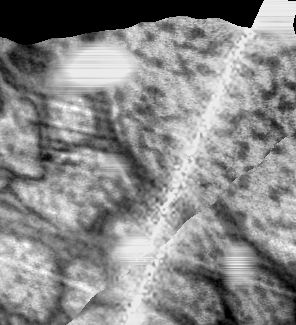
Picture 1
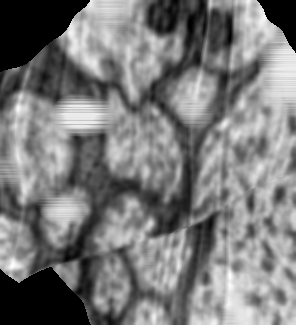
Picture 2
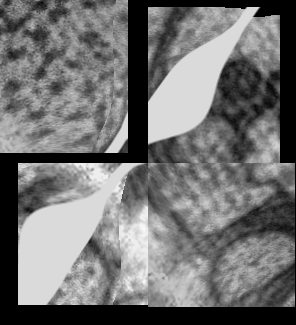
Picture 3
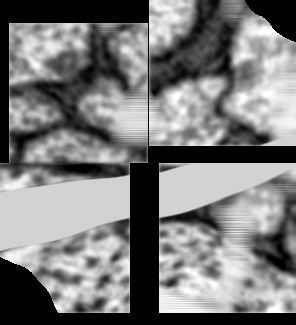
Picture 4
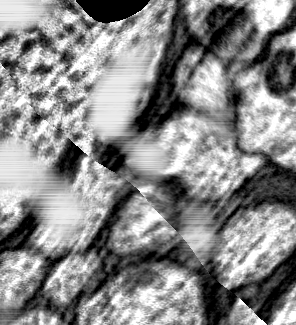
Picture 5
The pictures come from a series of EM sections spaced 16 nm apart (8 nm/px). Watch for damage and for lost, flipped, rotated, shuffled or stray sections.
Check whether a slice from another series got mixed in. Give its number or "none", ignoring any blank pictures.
none

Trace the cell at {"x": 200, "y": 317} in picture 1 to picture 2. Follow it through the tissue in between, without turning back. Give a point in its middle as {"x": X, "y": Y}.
{"x": 112, "y": 282}

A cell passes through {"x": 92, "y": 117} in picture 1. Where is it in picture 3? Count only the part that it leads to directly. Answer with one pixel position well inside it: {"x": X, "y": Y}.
{"x": 206, "y": 147}

